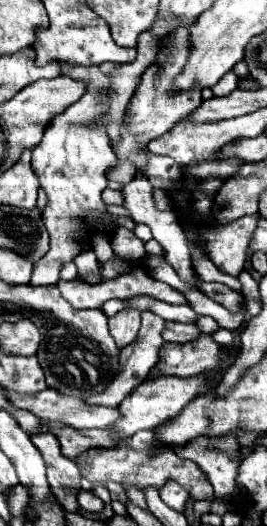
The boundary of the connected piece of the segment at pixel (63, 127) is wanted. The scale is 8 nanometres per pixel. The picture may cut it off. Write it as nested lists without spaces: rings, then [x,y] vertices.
[[[58,61],[62,75],[84,81],[86,93],[78,99],[78,103],[64,109],[64,113],[56,115],[46,131],[42,141],[32,149],[32,165],[38,173],[40,187],[48,195],[48,207],[42,213],[42,221],[50,233],[50,251],[34,263],[30,285],[52,285],[60,277],[60,265],[66,261],[72,261],[80,249],[82,243],[76,243],[80,237],[88,237],[92,229],[86,229],[84,217],[90,211],[106,211],[104,201],[100,193],[106,189],[108,181],[104,179],[104,173],[108,167],[114,167],[116,155],[112,153],[106,127],[98,121],[104,119],[104,115],[110,109],[110,77],[104,75],[98,65],[82,67],[82,65],[70,65],[66,61]]]

